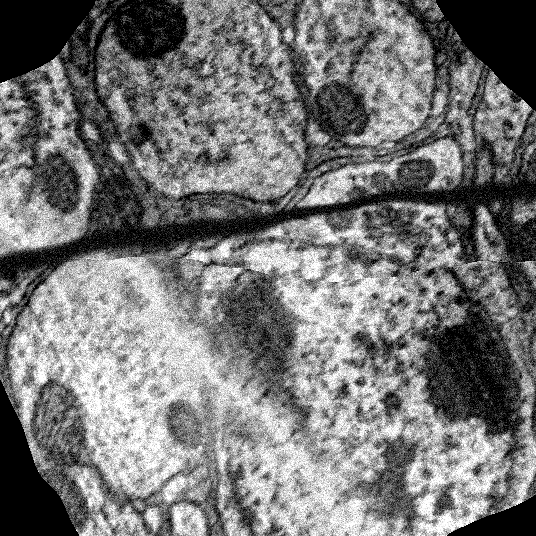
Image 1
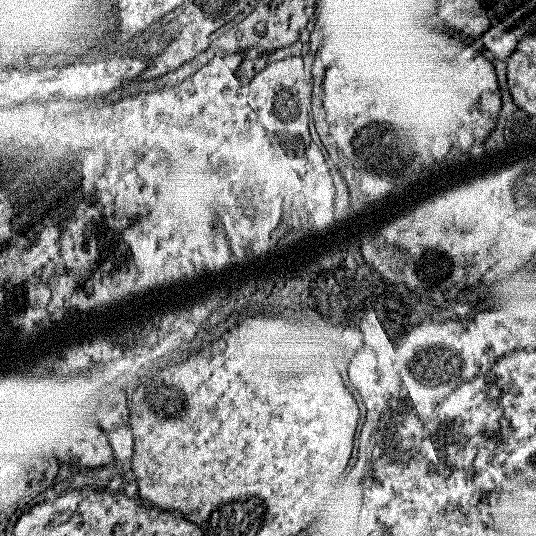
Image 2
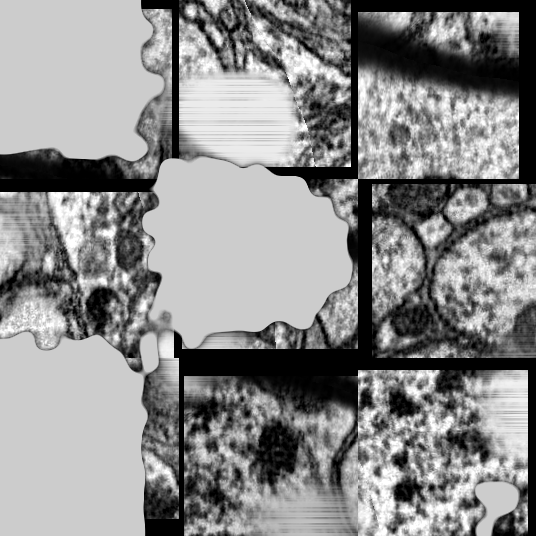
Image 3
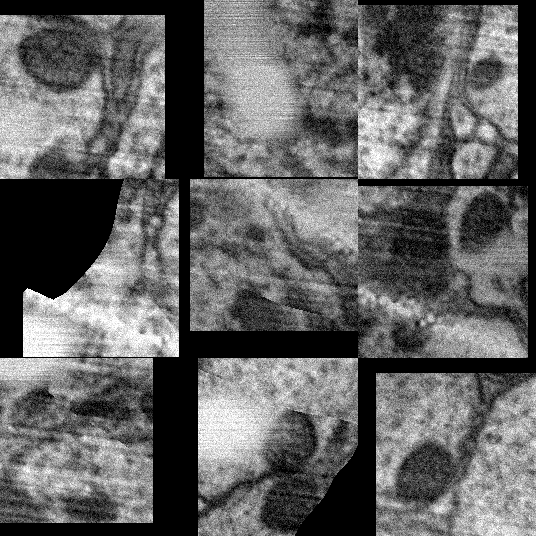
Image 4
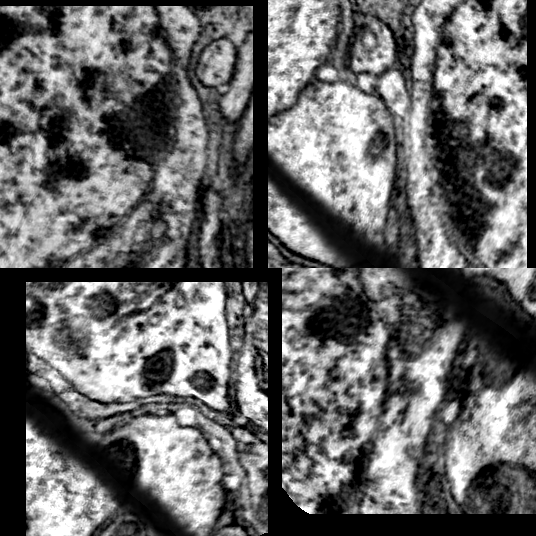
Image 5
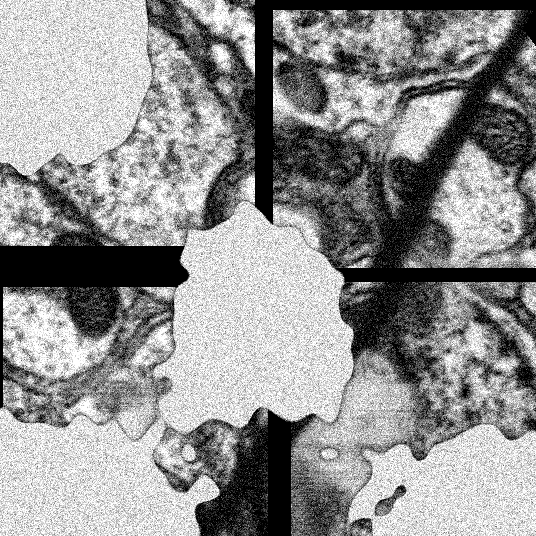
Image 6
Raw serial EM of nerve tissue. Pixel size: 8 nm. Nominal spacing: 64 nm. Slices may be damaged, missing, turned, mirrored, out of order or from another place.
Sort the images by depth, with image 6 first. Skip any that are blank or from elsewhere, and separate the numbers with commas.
6, 1, 2, 4, 5, 3

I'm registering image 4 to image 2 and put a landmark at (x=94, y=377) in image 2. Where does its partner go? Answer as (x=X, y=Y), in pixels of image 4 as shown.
(x=435, y=118)

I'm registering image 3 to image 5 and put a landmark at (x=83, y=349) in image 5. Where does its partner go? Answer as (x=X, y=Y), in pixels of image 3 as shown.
(x=87, y=237)

